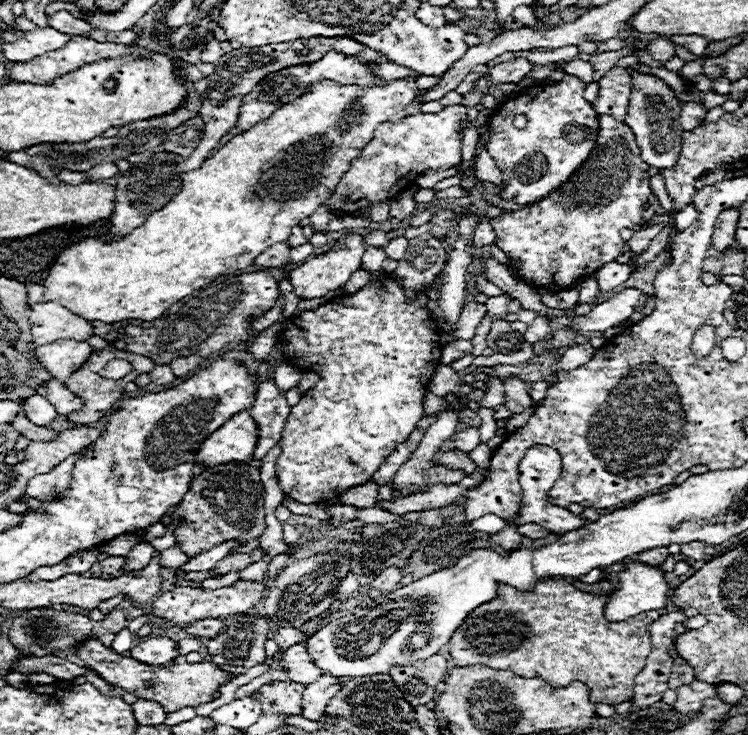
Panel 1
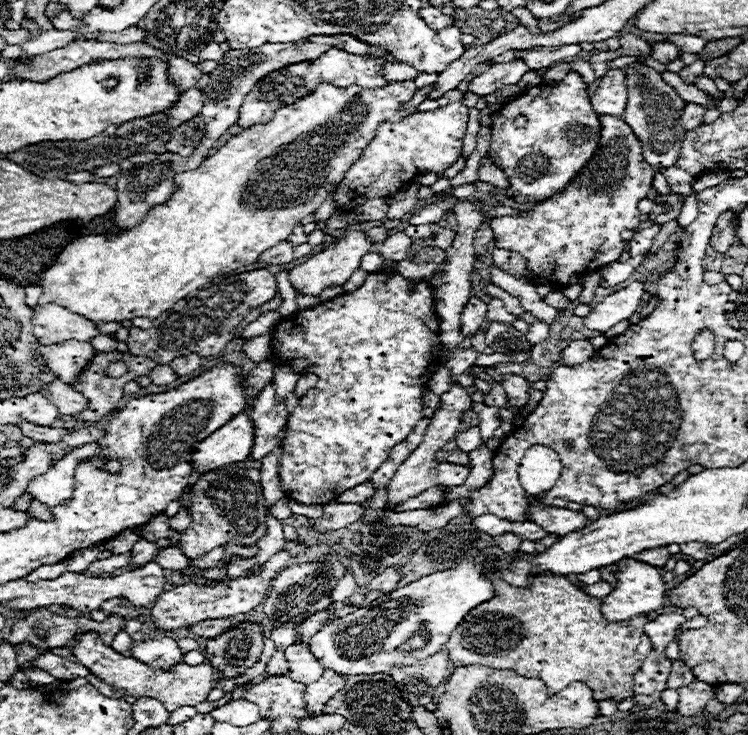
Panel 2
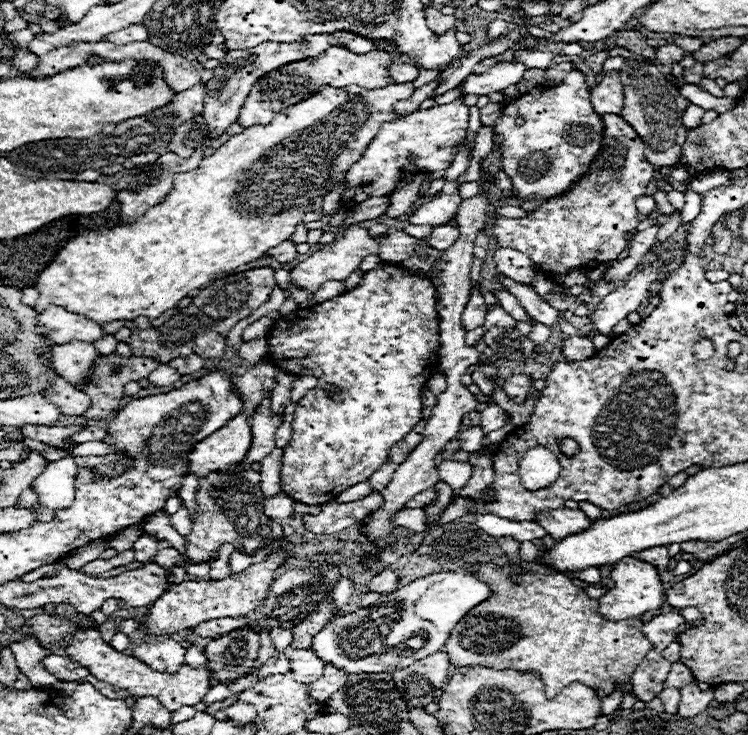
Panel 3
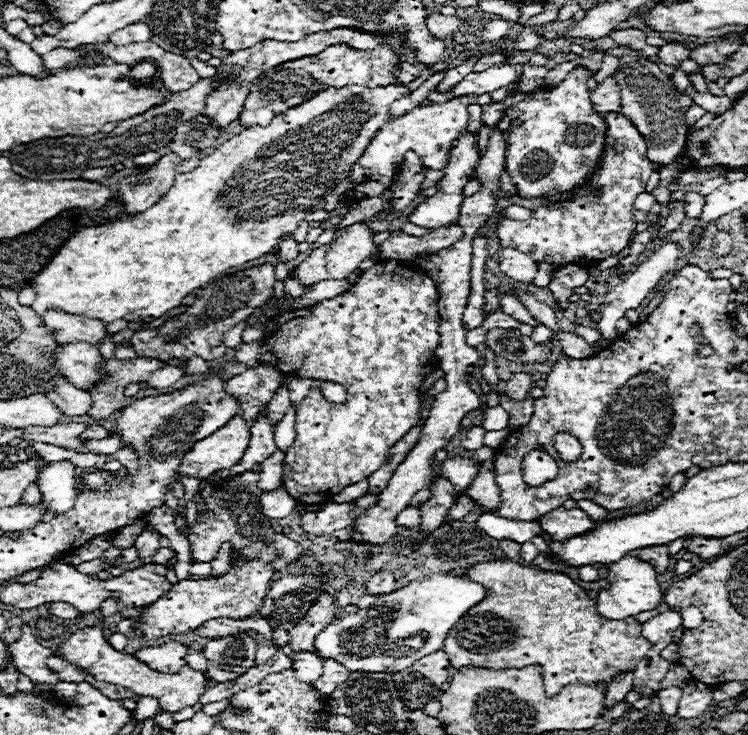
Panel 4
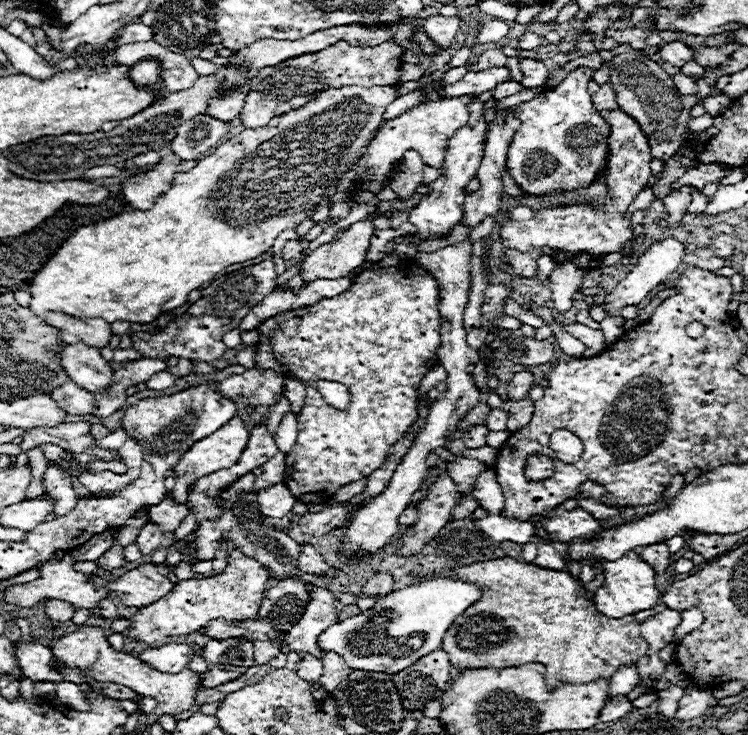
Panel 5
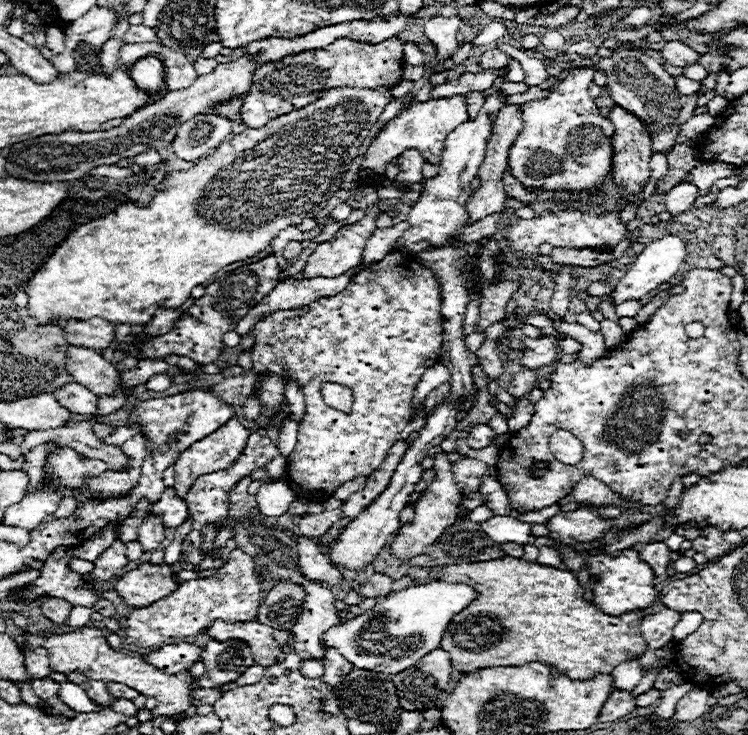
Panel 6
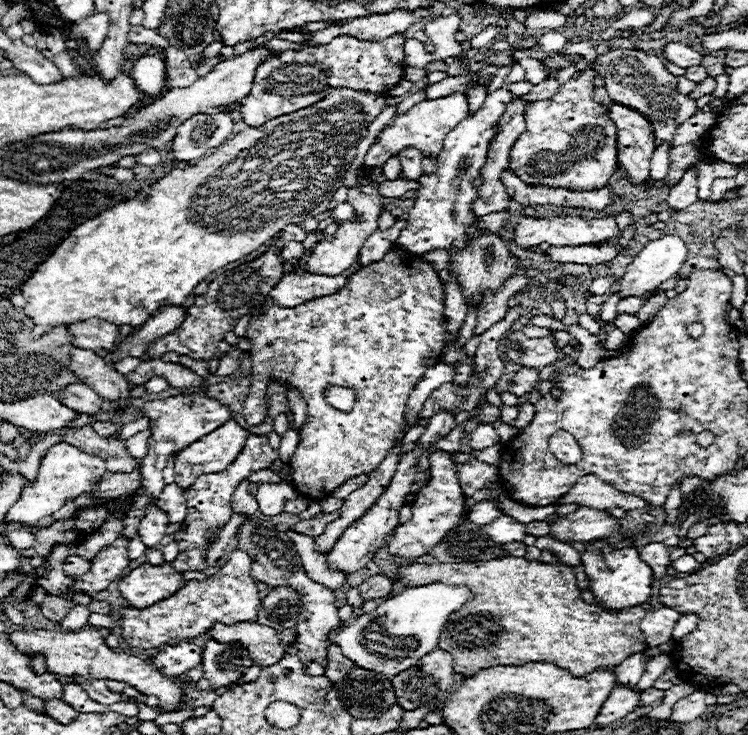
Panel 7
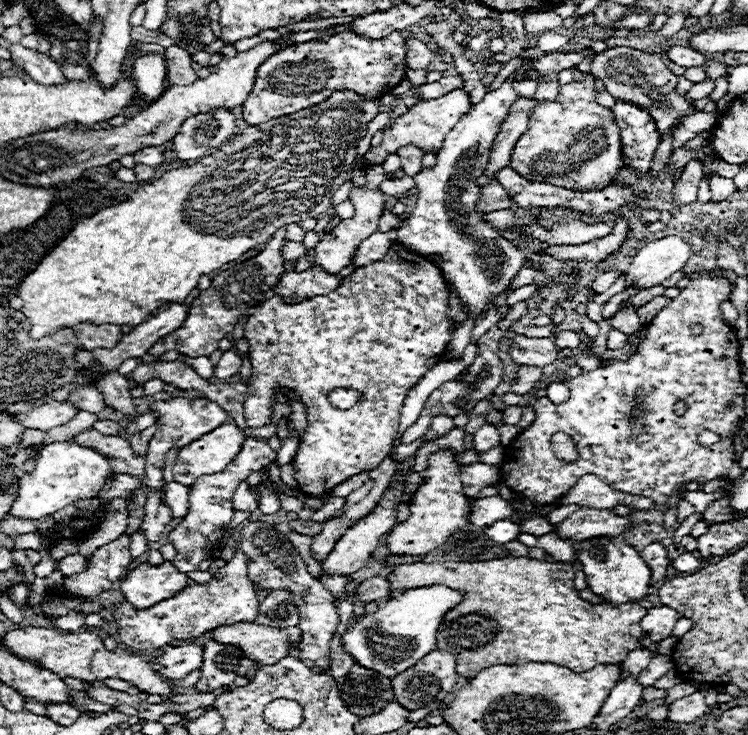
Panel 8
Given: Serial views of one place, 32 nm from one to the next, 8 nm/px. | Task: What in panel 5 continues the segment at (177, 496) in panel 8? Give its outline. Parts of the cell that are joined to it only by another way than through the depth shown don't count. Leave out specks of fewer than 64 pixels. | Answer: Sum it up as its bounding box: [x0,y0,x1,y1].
[148,498,188,532]

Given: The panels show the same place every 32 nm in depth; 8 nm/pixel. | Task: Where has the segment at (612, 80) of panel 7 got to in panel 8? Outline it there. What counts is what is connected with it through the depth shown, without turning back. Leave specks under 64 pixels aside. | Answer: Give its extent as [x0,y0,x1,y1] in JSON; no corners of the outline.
[590,46,694,134]

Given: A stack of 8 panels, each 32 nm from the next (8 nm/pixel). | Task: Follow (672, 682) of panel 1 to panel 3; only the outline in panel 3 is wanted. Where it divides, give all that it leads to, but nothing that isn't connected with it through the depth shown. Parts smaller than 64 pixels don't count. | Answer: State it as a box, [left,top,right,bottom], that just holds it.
[664,662,694,688]

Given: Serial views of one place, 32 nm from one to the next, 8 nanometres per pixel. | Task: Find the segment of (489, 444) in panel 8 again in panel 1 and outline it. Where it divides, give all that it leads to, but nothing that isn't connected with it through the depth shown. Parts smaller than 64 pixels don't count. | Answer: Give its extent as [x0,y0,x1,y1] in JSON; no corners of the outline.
[454,428,480,452]

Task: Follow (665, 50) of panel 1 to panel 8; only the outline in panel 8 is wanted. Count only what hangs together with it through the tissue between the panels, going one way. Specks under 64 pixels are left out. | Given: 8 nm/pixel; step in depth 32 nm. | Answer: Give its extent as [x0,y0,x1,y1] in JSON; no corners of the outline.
[666,46,706,68]

